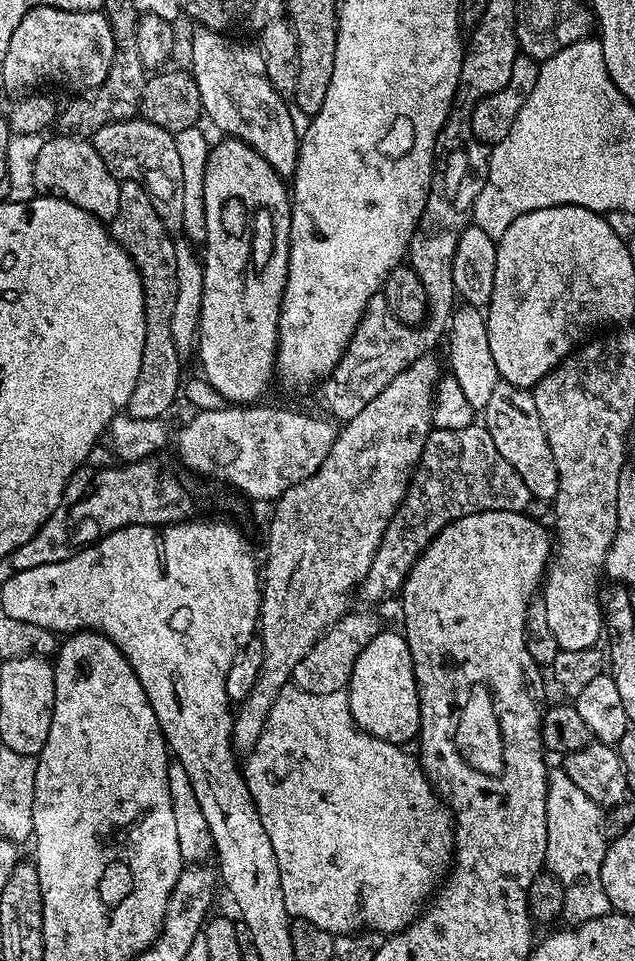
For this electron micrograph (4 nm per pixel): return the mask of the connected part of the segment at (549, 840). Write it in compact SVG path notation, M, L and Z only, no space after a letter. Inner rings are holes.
M552 766L548 770L548 783L542 796L542 860L546 863L547 871L551 872L558 882L562 882L564 891L563 919L569 925L575 926L582 922L590 922L594 918L602 918L613 911L610 898L606 898L606 890L602 890L602 862L606 841L600 829L602 809L595 804L578 786L570 774L562 766Z

